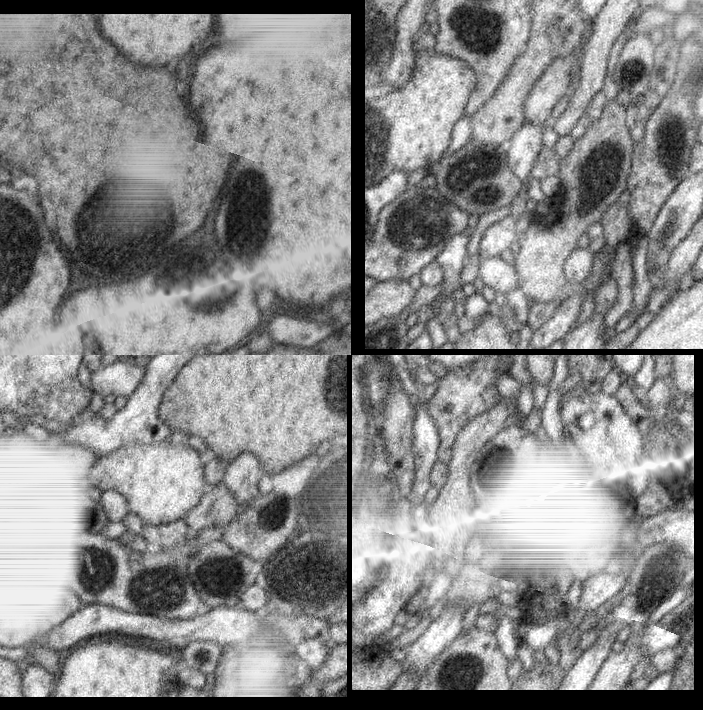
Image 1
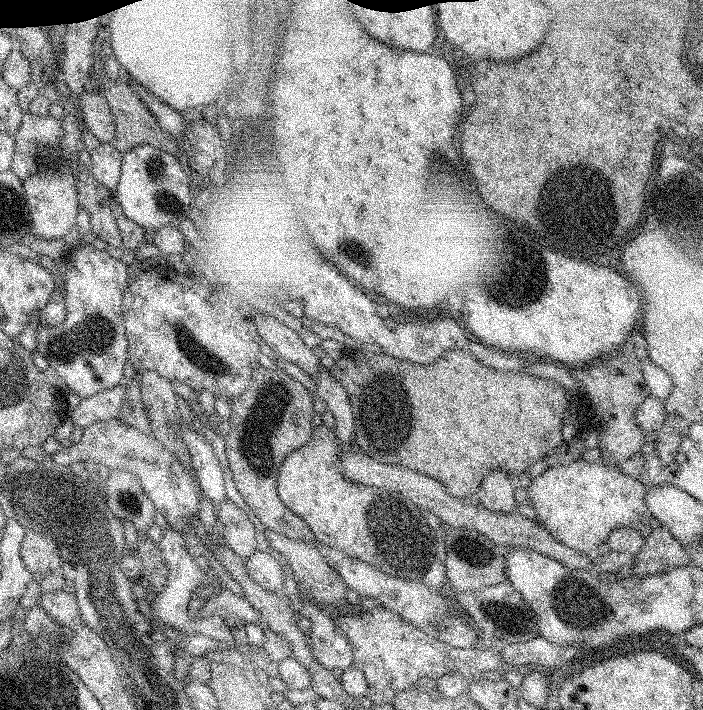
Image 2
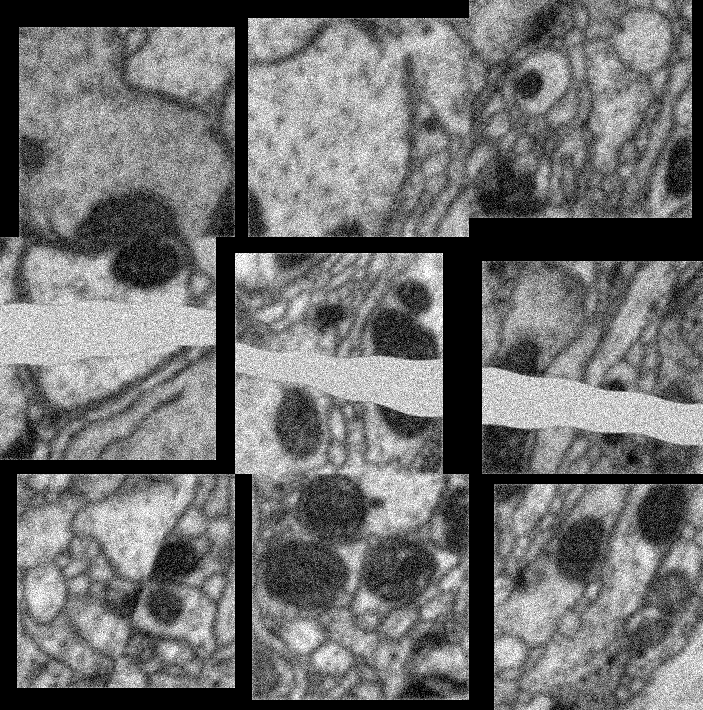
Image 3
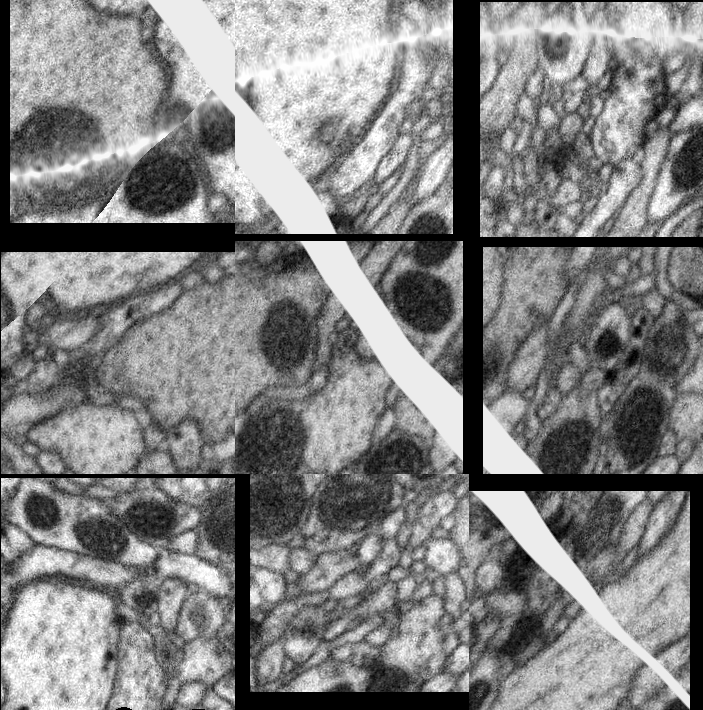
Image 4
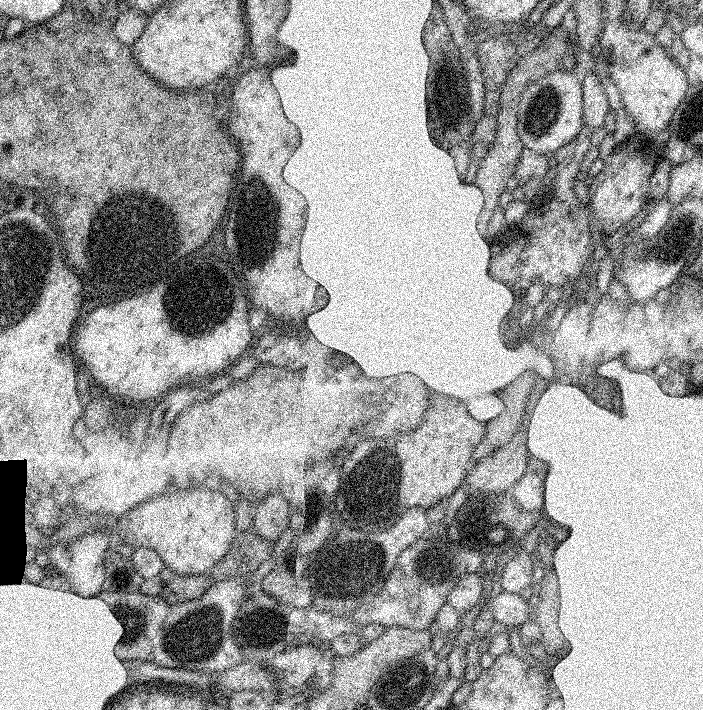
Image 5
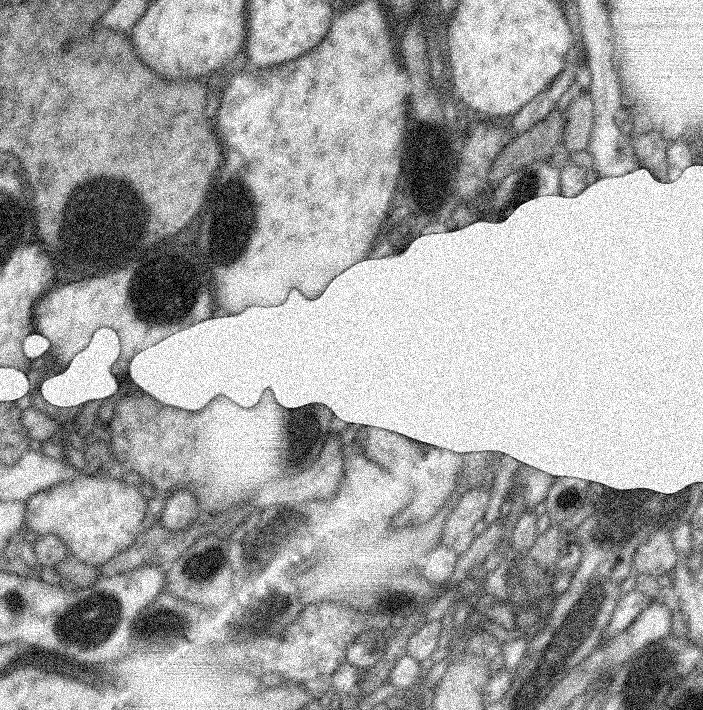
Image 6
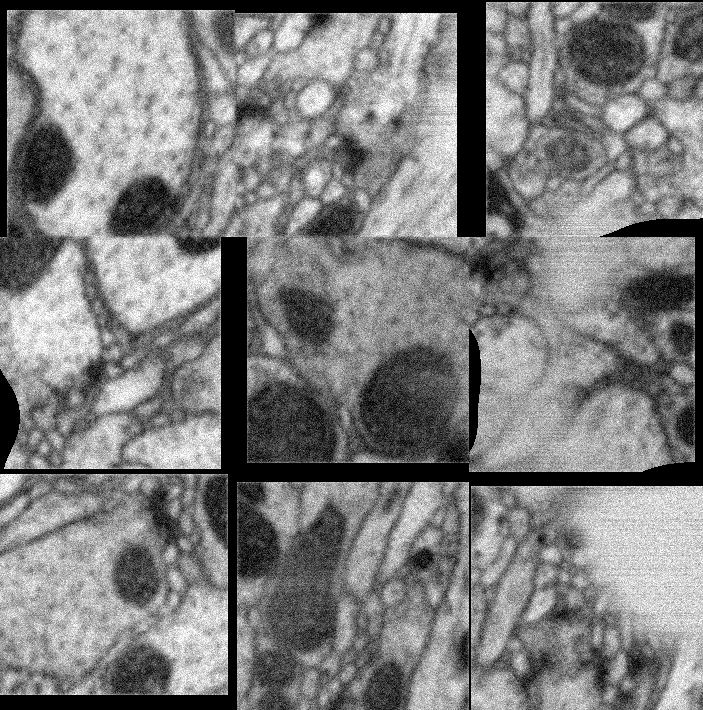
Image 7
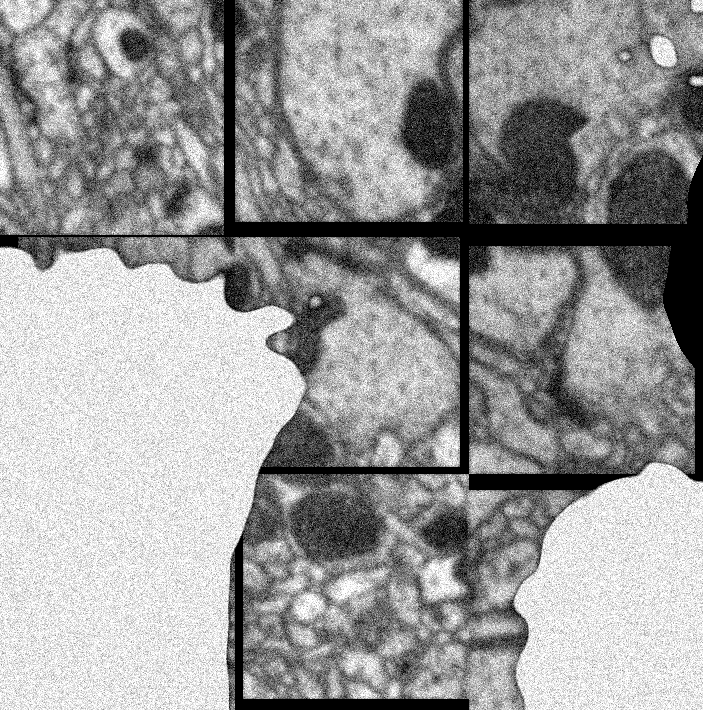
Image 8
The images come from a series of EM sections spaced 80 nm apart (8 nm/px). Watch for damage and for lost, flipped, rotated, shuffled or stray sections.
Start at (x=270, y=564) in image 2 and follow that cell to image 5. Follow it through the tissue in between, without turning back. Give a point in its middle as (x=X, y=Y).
(x=528, y=493)

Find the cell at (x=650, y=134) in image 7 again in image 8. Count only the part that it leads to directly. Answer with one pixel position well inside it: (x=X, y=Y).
(x=307, y=607)

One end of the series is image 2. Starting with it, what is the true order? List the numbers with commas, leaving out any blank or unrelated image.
2, 6, 5, 1, 4, 8, 3, 7

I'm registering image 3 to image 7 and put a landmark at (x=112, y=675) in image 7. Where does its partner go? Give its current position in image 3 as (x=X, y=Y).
(x=308, y=505)

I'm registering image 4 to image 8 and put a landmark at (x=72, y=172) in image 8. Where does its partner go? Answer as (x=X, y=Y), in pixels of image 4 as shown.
(x=598, y=182)

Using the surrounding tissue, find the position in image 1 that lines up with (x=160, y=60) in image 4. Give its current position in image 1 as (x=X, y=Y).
(x=190, y=118)

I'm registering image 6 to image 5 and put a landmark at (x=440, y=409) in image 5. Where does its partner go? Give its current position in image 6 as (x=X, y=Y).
(x=353, y=486)

